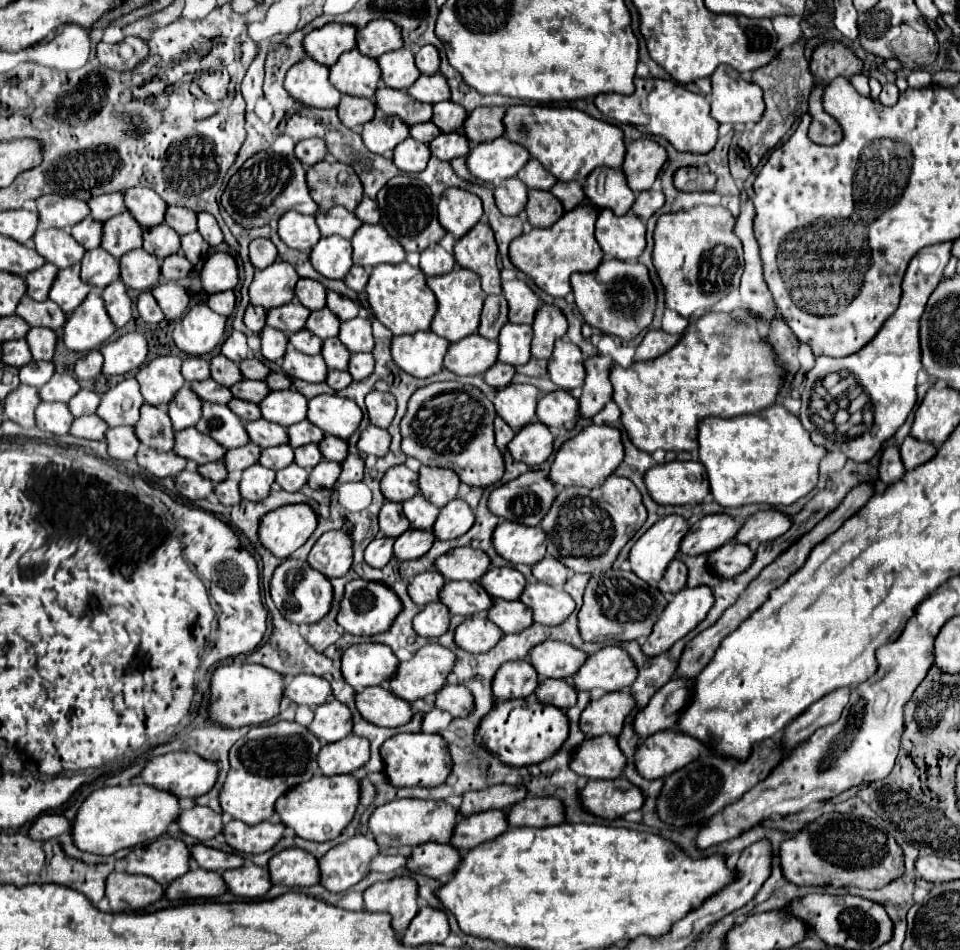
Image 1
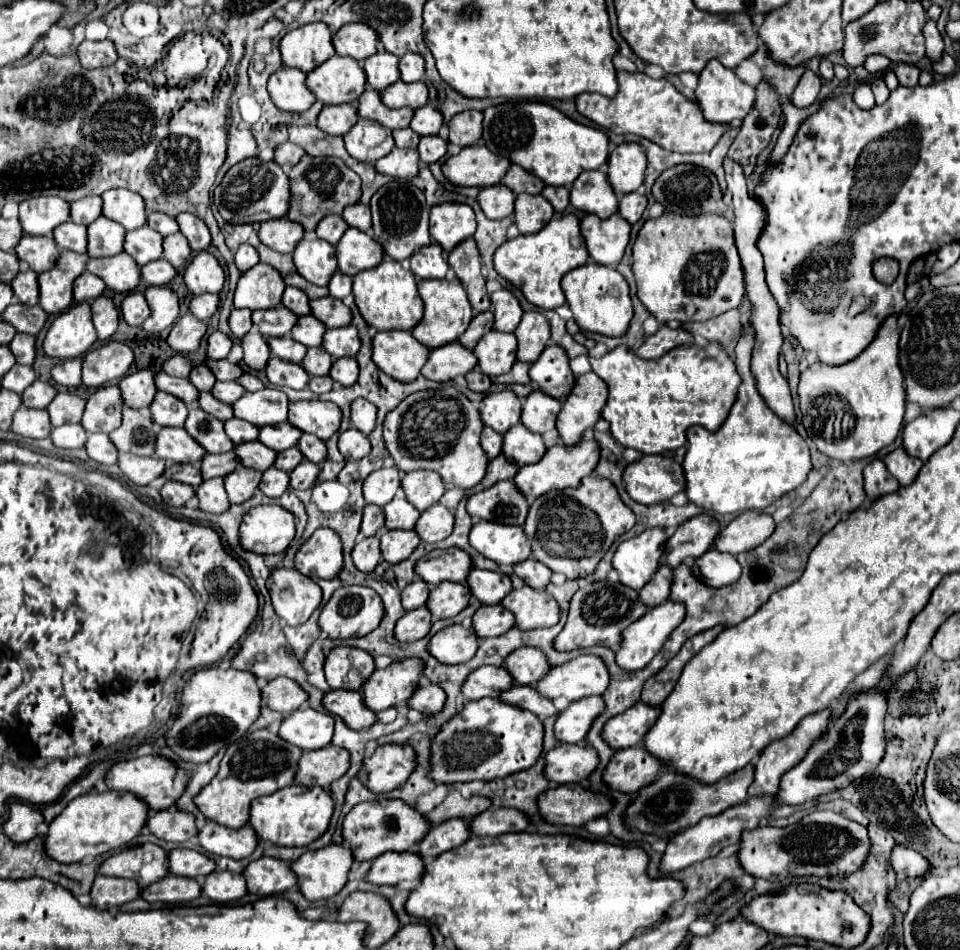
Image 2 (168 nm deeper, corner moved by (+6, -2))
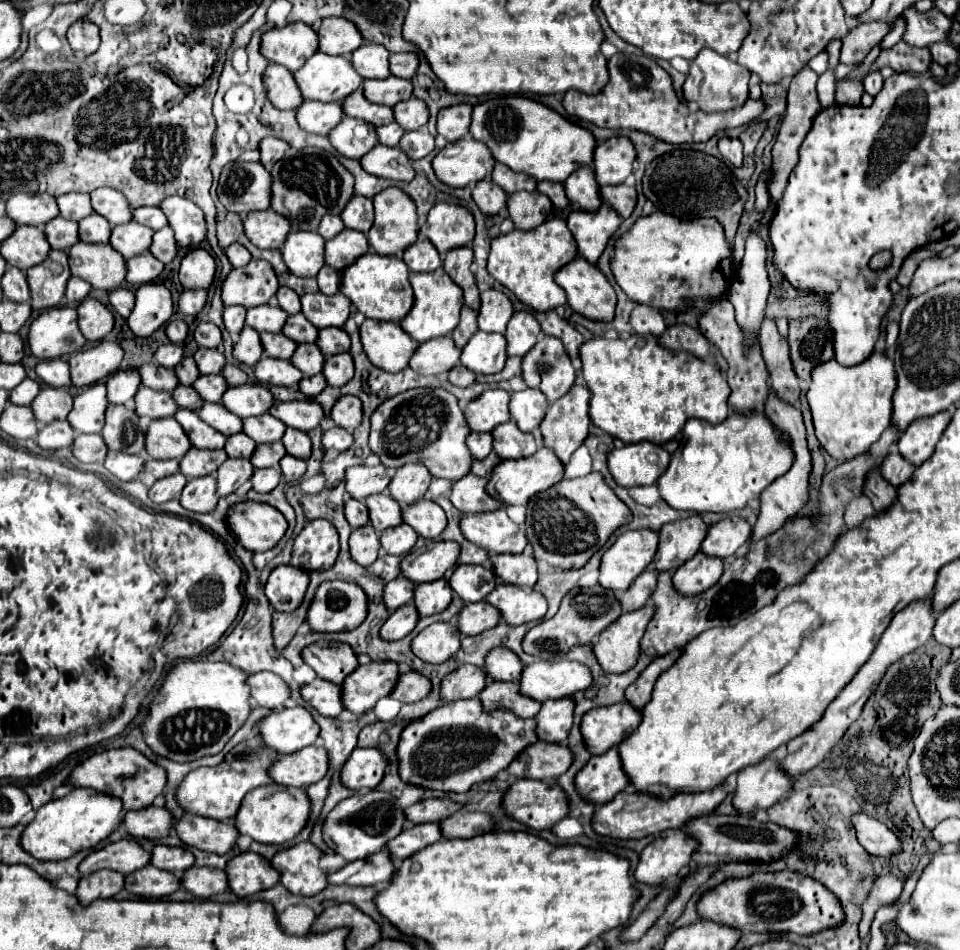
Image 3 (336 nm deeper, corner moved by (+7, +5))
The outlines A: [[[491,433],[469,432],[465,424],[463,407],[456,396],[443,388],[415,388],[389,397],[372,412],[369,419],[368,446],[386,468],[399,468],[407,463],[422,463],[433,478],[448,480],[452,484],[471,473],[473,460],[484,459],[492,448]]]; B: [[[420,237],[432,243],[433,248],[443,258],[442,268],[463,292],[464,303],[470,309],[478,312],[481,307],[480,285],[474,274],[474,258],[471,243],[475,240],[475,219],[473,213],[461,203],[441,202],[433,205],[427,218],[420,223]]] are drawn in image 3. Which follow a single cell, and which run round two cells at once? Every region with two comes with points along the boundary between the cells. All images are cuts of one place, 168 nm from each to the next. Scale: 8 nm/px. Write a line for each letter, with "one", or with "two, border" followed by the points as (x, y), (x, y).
A: two, border (470, 432), (464, 443), (473, 459)
B: two, border (470, 246), (452, 248), (442, 257)

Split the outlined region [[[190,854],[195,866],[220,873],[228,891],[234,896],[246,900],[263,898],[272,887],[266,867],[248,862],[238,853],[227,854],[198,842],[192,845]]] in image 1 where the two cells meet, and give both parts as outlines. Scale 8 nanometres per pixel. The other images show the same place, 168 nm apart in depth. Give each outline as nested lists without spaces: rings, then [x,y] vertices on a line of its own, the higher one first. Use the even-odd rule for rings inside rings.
[[[200,842],[192,845],[190,854],[195,866],[218,873],[239,868],[248,862],[245,856],[238,853],[227,854],[219,849],[207,847]]]
[[[247,862],[246,865],[220,873],[228,891],[234,896],[250,900],[263,898],[272,883],[266,867]]]

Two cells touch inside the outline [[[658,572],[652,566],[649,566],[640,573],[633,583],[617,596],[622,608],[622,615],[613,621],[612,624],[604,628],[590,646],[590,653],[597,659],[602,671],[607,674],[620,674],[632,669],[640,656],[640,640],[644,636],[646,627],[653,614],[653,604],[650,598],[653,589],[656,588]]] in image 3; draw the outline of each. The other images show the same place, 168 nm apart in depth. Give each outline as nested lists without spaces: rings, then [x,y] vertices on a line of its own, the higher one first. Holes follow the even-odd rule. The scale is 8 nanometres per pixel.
[[[652,566],[640,573],[628,589],[617,596],[622,612],[636,611],[649,604],[653,589],[656,588],[657,578],[658,572]]]
[[[649,603],[622,615],[604,628],[590,646],[590,653],[597,659],[602,671],[620,674],[632,669],[640,656],[640,640],[653,614]]]

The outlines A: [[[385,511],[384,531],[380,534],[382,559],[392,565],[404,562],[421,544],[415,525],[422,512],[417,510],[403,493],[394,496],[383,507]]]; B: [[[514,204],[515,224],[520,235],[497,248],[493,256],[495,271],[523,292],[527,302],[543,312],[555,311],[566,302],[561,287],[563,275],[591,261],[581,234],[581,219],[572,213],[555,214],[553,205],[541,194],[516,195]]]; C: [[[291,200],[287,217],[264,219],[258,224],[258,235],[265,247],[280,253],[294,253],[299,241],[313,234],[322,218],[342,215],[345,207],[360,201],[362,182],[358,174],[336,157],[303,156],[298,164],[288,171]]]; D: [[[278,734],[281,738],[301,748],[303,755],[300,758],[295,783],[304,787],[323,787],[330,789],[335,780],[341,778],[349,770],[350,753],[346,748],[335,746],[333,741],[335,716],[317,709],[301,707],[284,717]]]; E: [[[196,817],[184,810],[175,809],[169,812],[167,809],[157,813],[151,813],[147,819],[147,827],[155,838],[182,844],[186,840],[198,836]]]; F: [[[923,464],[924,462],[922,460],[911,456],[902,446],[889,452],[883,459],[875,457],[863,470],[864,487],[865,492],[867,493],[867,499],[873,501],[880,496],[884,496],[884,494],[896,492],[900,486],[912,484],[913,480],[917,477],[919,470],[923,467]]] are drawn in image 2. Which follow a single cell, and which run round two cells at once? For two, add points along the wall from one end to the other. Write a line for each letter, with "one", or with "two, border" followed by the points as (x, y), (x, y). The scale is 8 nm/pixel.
A: two, border (384, 529), (399, 529), (413, 529)
B: two, border (555, 214), (539, 231), (520, 235)
C: two, border (285, 217), (300, 223), (307, 234)
D: two, border (331, 743), (320, 748), (304, 751)
E: one
F: two, border (882, 459), (888, 472), (900, 485)

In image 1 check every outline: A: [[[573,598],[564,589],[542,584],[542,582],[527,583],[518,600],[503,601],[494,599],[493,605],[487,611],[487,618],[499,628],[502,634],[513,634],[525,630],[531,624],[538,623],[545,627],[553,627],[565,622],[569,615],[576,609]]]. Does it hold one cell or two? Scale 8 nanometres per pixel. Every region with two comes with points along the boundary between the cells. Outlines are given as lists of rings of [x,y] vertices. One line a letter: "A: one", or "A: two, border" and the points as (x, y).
A: two, border (518, 599), (530, 610), (533, 623)

